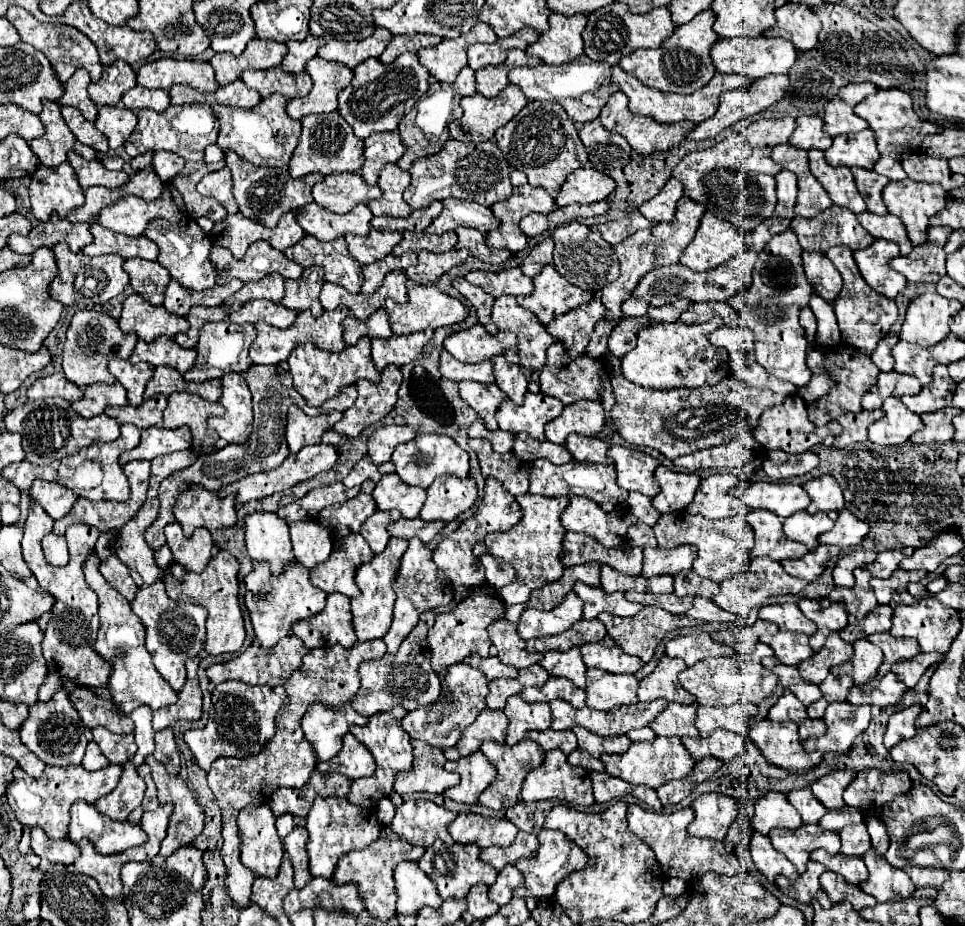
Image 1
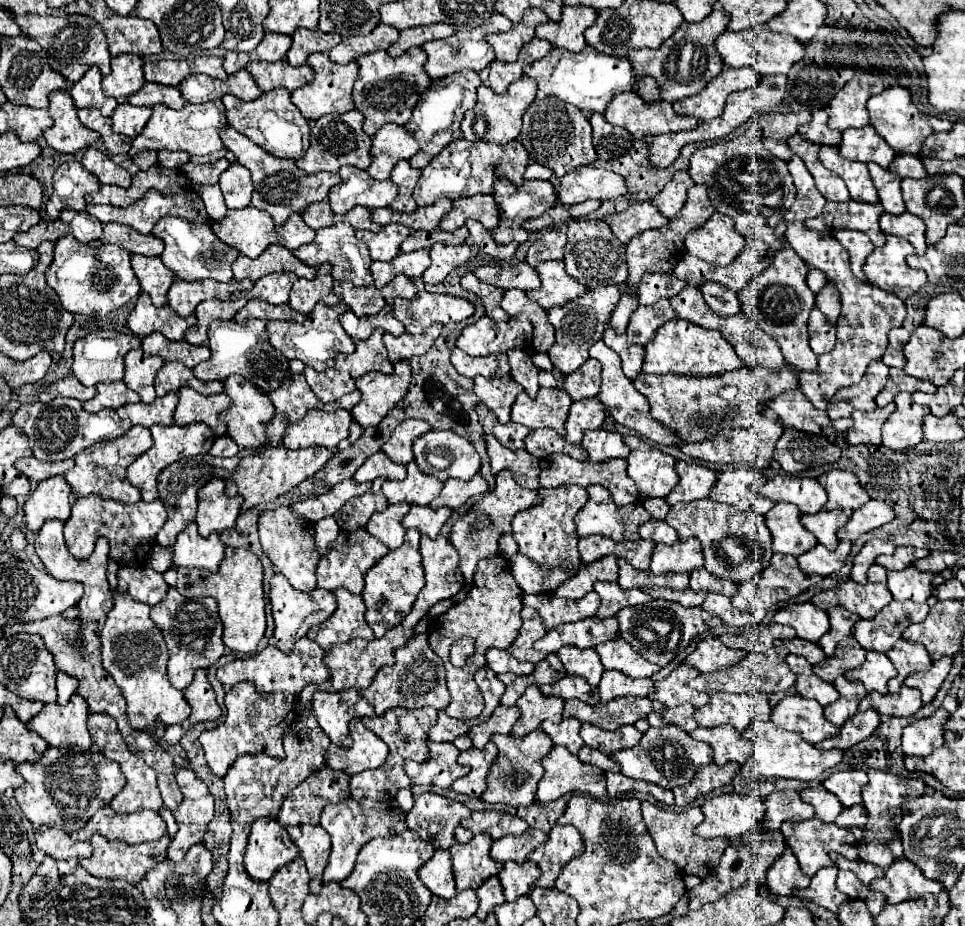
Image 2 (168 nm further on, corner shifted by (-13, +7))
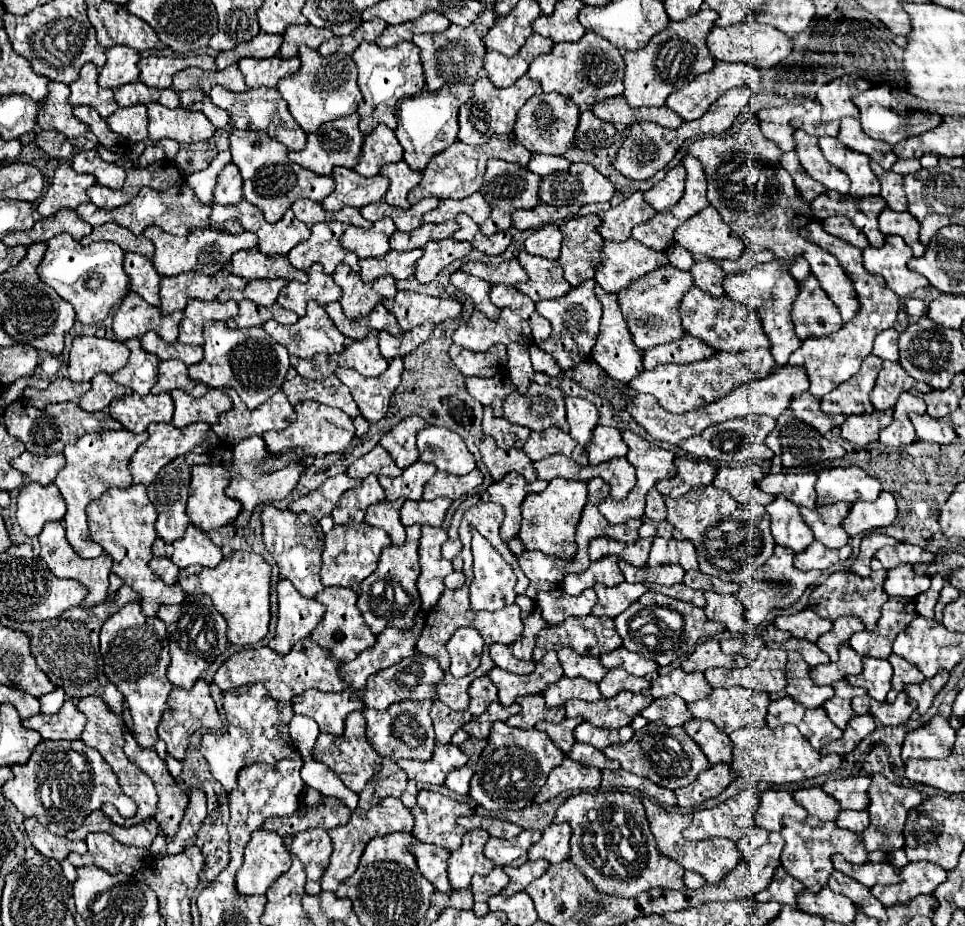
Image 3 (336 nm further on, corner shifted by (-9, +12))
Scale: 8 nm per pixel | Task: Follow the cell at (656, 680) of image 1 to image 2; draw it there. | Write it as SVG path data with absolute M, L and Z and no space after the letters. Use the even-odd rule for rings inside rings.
M677 665L665 679L655 683L655 699L667 707L677 707L681 703L691 703L693 707L703 707L709 701L707 693L699 693L687 687L687 681L697 677L699 671L691 665Z

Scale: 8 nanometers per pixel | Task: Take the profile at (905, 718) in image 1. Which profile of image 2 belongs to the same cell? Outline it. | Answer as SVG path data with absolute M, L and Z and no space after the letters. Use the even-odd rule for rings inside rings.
M939 707L933 715L913 721L903 729L903 753L905 755L929 755L933 749L943 745L943 721L949 713Z

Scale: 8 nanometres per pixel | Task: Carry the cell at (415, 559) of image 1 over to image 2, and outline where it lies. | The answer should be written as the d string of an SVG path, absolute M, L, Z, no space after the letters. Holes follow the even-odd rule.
M421 535L421 557L423 557L423 569L425 569L425 587L421 589L421 593L417 595L415 603L413 603L413 609L411 613L403 619L403 631L407 633L407 637L413 633L415 625L427 615L427 611L443 601L443 599L451 599L453 595L457 595L463 587L465 587L465 581L463 581L463 575L459 573L459 557L457 557L457 551L455 547L449 543L449 539L445 535L437 535L435 539L427 537L427 535Z

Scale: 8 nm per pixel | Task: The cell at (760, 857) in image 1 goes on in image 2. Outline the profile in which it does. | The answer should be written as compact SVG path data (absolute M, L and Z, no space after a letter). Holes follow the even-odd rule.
M785 849L783 857L775 859L775 865L767 871L767 887L775 895L791 895L797 887L807 887L809 877L799 869L791 849Z

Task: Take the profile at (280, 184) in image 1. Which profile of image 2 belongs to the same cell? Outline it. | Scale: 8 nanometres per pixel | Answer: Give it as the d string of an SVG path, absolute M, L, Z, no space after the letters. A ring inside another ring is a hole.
M227 127L221 135L223 135L225 147L229 151L233 151L237 161L251 171L251 179L253 179L253 201L251 201L251 205L261 209L261 211L267 211L273 217L275 225L283 225L289 219L291 213L301 211L309 203L327 199L329 189L341 181L339 173L325 173L323 171L323 173L307 175L301 169L297 169L297 165L291 159L279 159L271 153L265 153L247 135L237 133L233 127Z

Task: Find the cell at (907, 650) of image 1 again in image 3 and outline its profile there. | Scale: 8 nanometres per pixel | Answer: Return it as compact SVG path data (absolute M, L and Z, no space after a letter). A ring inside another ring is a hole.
M891 654L889 656L889 662L895 670L895 676L893 676L893 690L899 694L905 690L907 684L921 684L925 680L925 676L919 672L919 668L915 668L913 664L905 662L903 658L899 658L897 654Z

